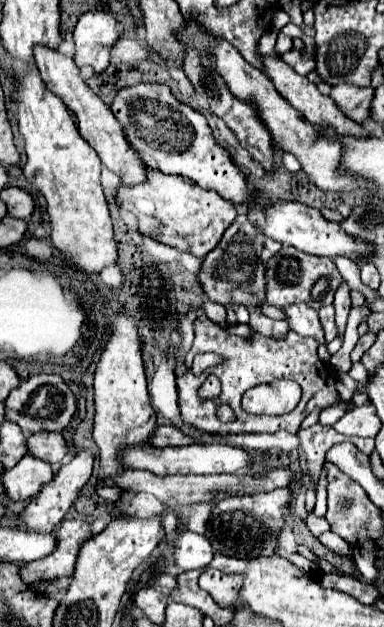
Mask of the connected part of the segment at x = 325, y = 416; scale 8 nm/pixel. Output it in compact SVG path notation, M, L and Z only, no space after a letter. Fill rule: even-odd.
M337 404L337 406L331 406L331 408L327 408L327 410L321 412L319 422L321 422L321 424L329 424L329 426L333 426L345 412L347 412L345 406L339 406L339 404Z

